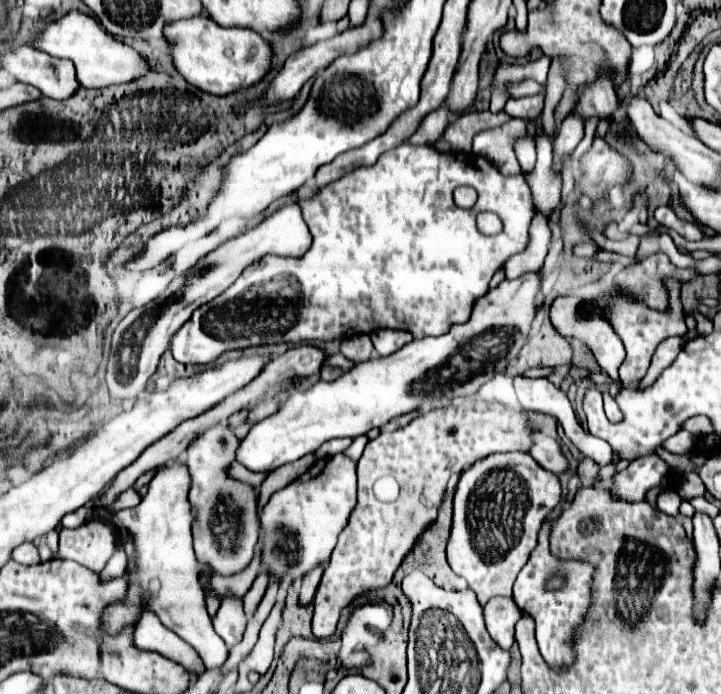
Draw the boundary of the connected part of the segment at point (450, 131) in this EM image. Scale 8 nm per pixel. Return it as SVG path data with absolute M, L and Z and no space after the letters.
M489 110L487 112L467 112L449 124L449 128L445 130L445 140L451 144L451 150L455 152L471 152L471 142L475 134L489 130L489 128L497 128L509 120L511 116L503 110L497 114Z

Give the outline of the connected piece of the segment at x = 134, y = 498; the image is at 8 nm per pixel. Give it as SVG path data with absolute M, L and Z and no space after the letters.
M125 490L117 500L115 500L115 504L109 508L109 512L113 514L113 512L117 512L117 510L121 510L121 508L133 508L133 506L137 506L139 504L139 492L137 490Z

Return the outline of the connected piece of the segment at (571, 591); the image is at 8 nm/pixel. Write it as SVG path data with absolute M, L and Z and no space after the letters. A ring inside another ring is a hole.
M545 524L539 532L539 542L531 552L529 562L523 566L523 570L515 580L513 600L523 612L535 618L539 650L549 666L559 668L563 664L573 662L571 640L575 628L579 626L579 622L583 622L587 606L591 604L591 574L595 570L591 570L587 562L559 562L559 558L551 558L551 552L547 550L549 532L551 532L551 524ZM553 574L565 574L565 586L558 592L545 588L547 579Z

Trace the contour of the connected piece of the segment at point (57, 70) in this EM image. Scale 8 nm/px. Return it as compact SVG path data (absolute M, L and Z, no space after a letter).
M31 46L7 50L1 58L1 66L21 82L39 88L53 100L71 98L81 88L75 68L69 60L53 58Z

